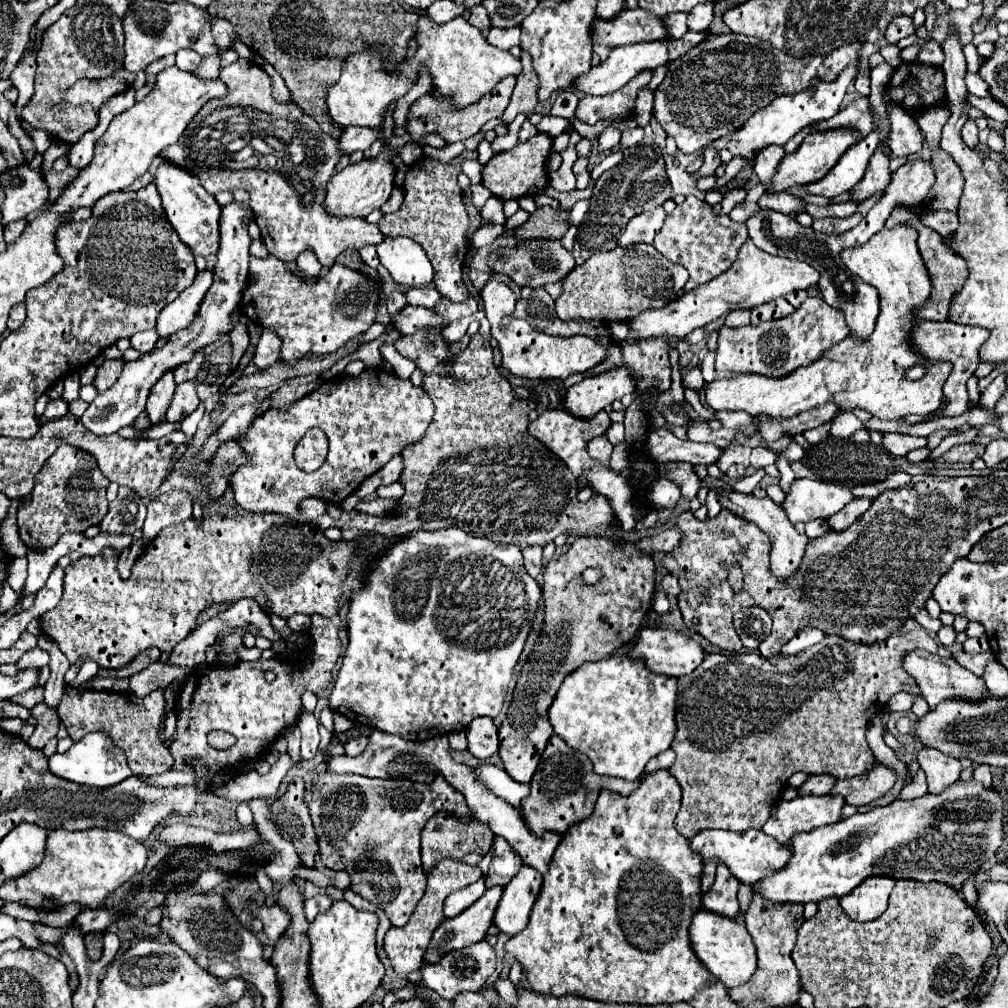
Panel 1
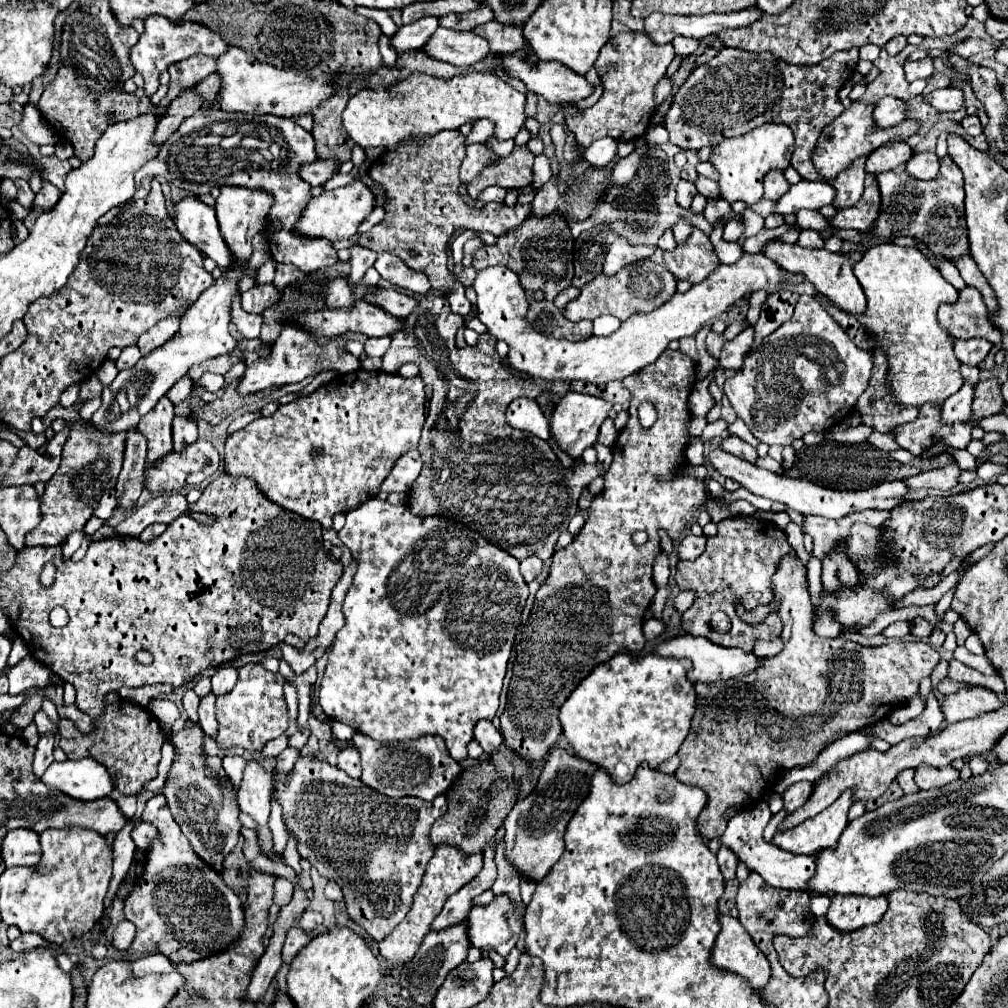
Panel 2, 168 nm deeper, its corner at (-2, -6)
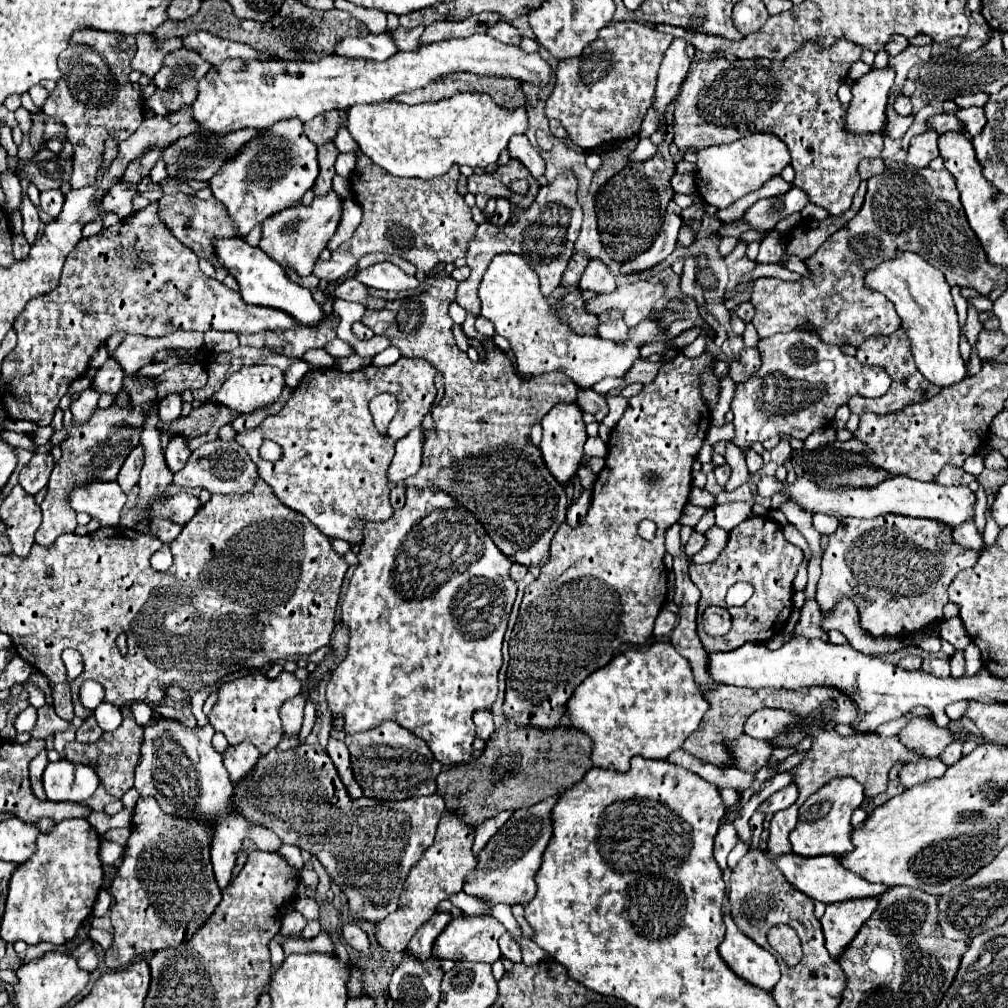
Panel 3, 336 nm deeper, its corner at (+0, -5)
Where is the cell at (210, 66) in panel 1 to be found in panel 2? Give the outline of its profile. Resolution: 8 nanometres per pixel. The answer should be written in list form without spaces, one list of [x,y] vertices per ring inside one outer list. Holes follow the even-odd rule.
[[[195,86],[183,91],[182,94],[170,104],[167,117],[163,121],[159,121],[159,129],[155,131],[157,145],[165,143],[184,119],[193,115],[202,104],[201,98],[195,93]]]

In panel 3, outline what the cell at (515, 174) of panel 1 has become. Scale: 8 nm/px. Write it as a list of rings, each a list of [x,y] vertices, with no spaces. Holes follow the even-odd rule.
[[[509,160],[509,164],[497,168],[495,172],[485,172],[485,174],[473,174],[467,178],[467,186],[469,192],[475,196],[477,206],[483,210],[489,198],[499,198],[505,196],[511,200],[511,204],[521,204],[523,208],[527,208],[533,202],[533,196],[537,194],[539,186],[535,184],[535,180],[531,178],[531,172],[519,162],[519,160]],[[513,180],[527,180],[529,182],[529,190],[527,194],[515,194],[509,186]]]

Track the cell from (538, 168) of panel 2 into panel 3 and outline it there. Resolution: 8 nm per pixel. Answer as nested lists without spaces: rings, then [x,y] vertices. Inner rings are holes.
[[[498,198],[496,200],[496,211],[494,213],[494,215],[496,214],[497,216],[492,216],[489,223],[495,226],[504,226],[511,215],[510,207],[509,199]]]

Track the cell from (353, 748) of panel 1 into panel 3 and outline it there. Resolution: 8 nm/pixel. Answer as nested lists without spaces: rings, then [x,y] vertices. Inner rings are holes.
[[[329,738],[327,754],[331,756],[331,760],[333,760],[333,764],[335,764],[335,768],[337,768],[339,776],[341,776],[341,780],[343,780],[343,784],[347,786],[349,796],[351,796],[351,798],[359,798],[359,796],[363,796],[361,786],[357,784],[355,774],[353,774],[353,770],[351,770],[351,756],[349,756],[349,748],[347,748],[343,742],[339,742],[337,738]]]

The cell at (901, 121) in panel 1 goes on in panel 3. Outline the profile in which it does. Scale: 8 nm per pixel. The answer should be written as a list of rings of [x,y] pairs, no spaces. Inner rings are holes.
[[[881,158],[863,160],[863,162],[859,164],[859,174],[861,174],[863,180],[867,180],[867,178],[871,178],[871,176],[877,176],[877,174],[881,174],[883,170],[885,170],[885,164],[883,164]]]

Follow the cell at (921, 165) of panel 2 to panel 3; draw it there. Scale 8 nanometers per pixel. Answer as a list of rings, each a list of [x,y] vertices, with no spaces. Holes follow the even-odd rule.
[[[923,132],[915,136],[909,144],[909,154],[907,154],[907,164],[915,168],[927,168],[931,160],[939,156],[939,146],[937,146],[937,134],[935,132]]]

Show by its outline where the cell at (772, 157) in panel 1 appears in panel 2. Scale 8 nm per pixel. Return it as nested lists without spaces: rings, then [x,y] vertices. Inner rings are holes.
[[[773,169],[771,173],[767,173],[767,177],[765,177],[765,195],[763,195],[765,199],[777,201],[783,193],[787,193],[787,189],[789,189],[789,183],[783,177],[783,171]]]

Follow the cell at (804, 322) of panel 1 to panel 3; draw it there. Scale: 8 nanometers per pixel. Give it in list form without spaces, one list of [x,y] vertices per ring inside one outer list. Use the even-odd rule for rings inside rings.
[[[807,324],[795,328],[787,334],[775,334],[769,338],[759,340],[761,350],[761,368],[751,374],[745,382],[735,384],[735,398],[731,402],[731,412],[735,414],[735,438],[733,442],[745,450],[749,450],[751,442],[765,442],[771,436],[789,434],[791,438],[805,440],[817,428],[825,428],[833,422],[833,416],[839,406],[847,404],[851,396],[865,396],[865,398],[879,398],[885,390],[889,390],[891,378],[885,374],[883,368],[861,364],[855,356],[849,356],[837,344],[825,344],[821,336]]]

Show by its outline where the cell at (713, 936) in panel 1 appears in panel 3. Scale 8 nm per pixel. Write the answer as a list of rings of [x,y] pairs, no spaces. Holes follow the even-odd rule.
[[[723,914],[723,922],[727,926],[727,934],[719,946],[719,956],[743,980],[763,990],[771,990],[779,980],[779,964],[775,956],[749,940],[729,914]]]

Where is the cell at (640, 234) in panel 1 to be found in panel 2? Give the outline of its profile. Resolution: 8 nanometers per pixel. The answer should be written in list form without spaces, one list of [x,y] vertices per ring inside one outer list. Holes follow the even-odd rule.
[[[617,239],[615,243],[611,243],[609,245],[609,251],[607,251],[607,255],[605,255],[605,261],[603,261],[603,275],[607,275],[607,277],[611,277],[611,275],[615,275],[619,269],[623,269],[623,267],[627,267],[627,265],[631,265],[631,263],[635,263],[635,261],[641,261],[641,259],[645,259],[645,257],[651,257],[655,253],[655,249],[653,247],[633,247],[633,245],[629,245],[627,241],[621,241],[621,239]]]

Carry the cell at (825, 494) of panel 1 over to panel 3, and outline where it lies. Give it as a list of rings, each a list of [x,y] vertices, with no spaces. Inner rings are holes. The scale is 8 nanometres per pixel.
[[[877,516],[871,520],[849,518],[841,520],[839,528],[829,534],[827,548],[821,562],[821,578],[817,584],[817,602],[823,610],[823,616],[835,606],[837,598],[849,596],[855,598],[861,626],[871,636],[905,636],[917,632],[929,622],[943,618],[943,606],[947,600],[947,586],[953,582],[959,570],[971,568],[979,558],[977,550],[965,550],[957,546],[951,538],[951,528],[939,520],[909,518],[909,516]]]

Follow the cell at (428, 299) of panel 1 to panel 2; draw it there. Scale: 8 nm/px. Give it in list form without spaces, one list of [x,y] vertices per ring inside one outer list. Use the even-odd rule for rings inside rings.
[[[377,289],[375,293],[365,295],[363,299],[365,299],[367,303],[371,303],[371,305],[377,305],[377,307],[383,309],[385,313],[395,315],[395,317],[405,317],[405,315],[409,315],[409,313],[415,309],[415,305],[417,305],[415,299],[407,297],[405,293],[393,291],[393,289]]]

